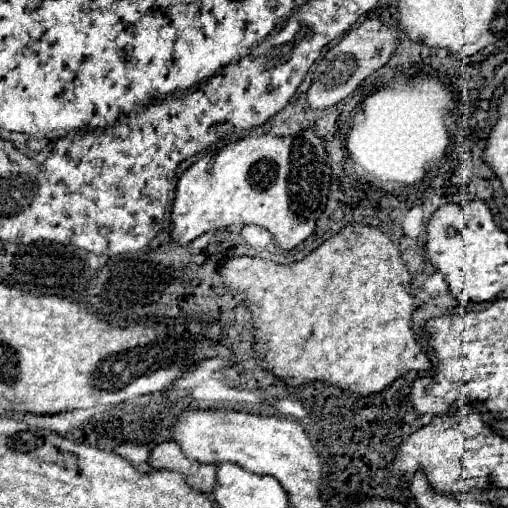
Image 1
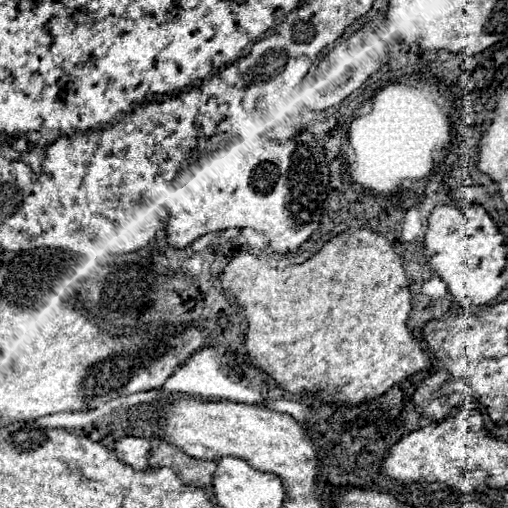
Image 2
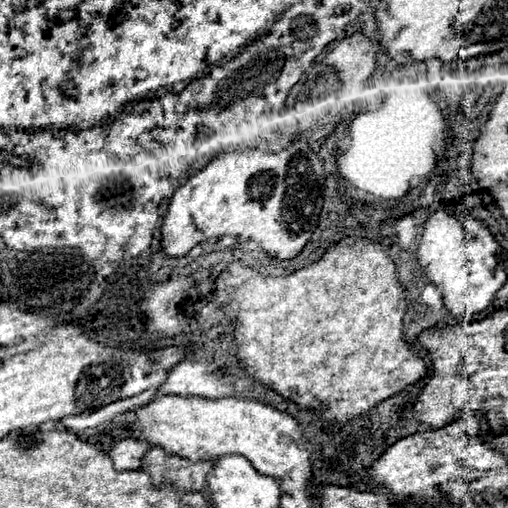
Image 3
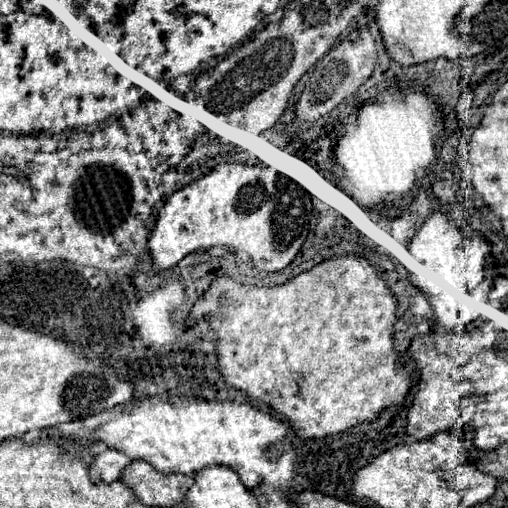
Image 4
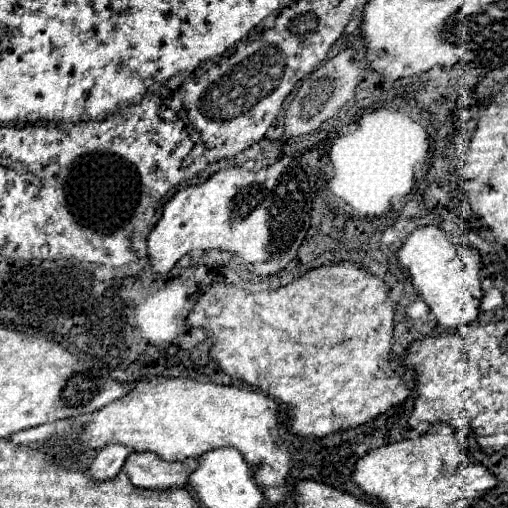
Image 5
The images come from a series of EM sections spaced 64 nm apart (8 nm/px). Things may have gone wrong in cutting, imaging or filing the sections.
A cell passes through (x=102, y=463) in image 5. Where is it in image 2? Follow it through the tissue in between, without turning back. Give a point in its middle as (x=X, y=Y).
(x=134, y=451)

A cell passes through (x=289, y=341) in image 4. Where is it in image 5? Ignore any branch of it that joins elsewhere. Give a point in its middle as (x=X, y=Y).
(x=322, y=345)

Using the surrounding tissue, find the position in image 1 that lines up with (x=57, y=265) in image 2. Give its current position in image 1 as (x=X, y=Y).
(x=60, y=262)

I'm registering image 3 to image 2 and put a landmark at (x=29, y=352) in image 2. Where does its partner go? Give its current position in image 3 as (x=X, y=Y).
(x=31, y=355)

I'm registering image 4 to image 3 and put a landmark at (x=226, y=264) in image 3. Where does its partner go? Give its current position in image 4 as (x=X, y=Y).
(x=220, y=268)

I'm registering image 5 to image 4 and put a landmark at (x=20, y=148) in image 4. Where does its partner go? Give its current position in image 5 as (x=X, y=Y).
(x=26, y=140)

